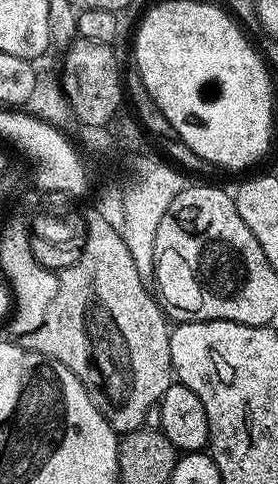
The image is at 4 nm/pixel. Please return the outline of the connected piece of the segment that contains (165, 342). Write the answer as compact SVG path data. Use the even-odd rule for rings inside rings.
M94 213L92 218L88 219L87 229L83 234L85 247L72 263L73 274L65 274L65 282L60 280L61 298L57 298L57 306L53 306L53 314L49 314L49 326L45 326L45 330L21 336L19 345L25 350L59 360L59 364L66 366L81 381L95 408L99 408L104 414L107 424L111 424L118 435L124 436L144 427L147 412L160 403L161 397L171 385L171 326L167 321L166 311L159 305L151 290L149 295L149 290L145 287L148 286L146 279L139 276L139 268L135 268L135 260L127 250L120 229L99 213Z

